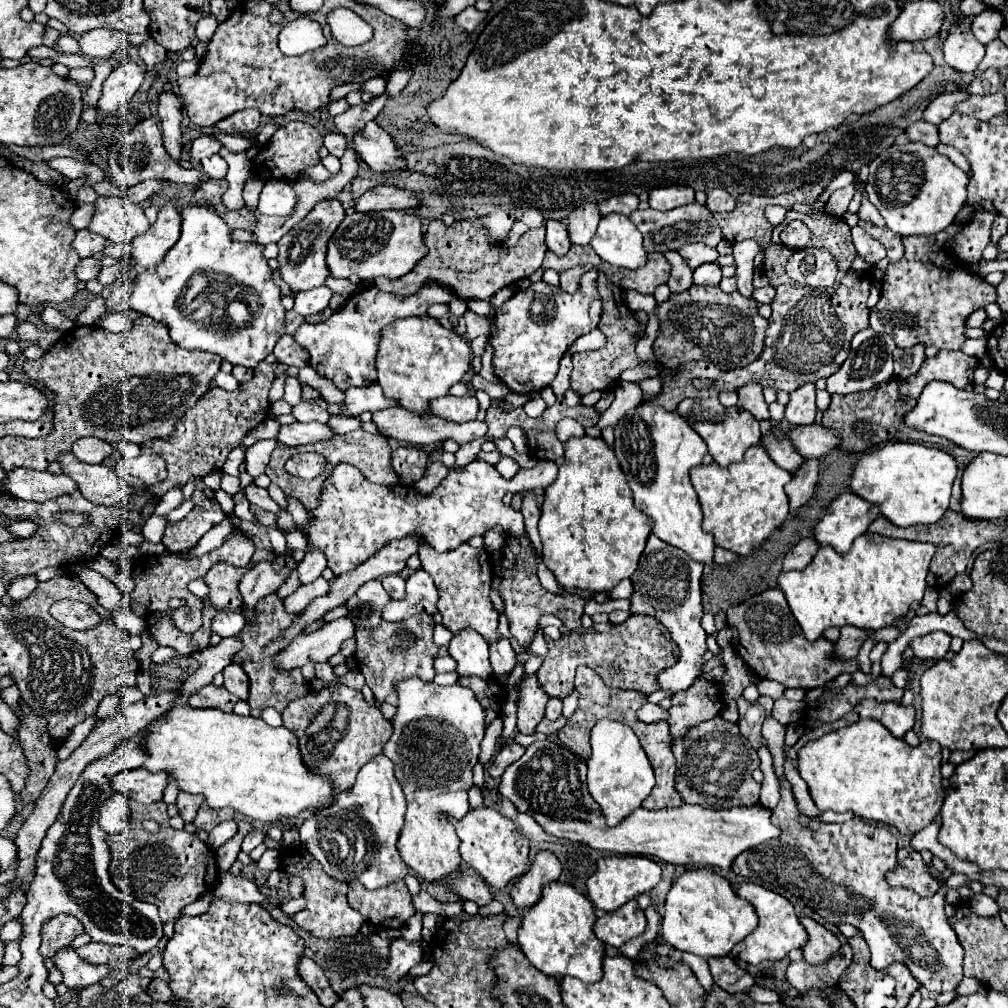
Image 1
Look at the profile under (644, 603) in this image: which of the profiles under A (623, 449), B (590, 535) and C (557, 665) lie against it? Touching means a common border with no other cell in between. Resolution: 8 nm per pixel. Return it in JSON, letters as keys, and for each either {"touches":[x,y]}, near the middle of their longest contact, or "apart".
{"A":{"touches":[677,547]},"B":{"touches":[640,555]},"C":{"touches":[655,619]}}

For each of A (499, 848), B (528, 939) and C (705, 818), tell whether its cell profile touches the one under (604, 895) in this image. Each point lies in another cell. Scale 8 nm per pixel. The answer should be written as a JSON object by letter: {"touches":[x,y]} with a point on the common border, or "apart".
{"A":"apart","B":{"touches":[591,901]},"C":{"touches":[631,855]}}

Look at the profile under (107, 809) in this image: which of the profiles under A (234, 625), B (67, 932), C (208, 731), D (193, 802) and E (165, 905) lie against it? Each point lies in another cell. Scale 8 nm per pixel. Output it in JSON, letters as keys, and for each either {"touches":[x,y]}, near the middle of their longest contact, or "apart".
{"A":"apart","B":"apart","C":"apart","D":"apart","E":{"touches":[128,821]}}

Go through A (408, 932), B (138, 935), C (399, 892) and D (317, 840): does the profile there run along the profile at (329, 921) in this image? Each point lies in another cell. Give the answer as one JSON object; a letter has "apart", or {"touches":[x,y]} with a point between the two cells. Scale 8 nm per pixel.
{"A":"apart","B":"apart","C":{"touches":[351,906]},"D":{"touches":[320,865]}}

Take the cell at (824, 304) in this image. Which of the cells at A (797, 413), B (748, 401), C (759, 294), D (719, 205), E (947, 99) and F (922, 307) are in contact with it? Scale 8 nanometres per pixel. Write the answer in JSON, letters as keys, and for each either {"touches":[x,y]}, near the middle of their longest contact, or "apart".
{"A":{"touches":[801,385]},"B":{"touches":[752,382]},"C":{"touches":[773,296]},"D":"apart","E":"apart","F":{"touches":[868,320]}}

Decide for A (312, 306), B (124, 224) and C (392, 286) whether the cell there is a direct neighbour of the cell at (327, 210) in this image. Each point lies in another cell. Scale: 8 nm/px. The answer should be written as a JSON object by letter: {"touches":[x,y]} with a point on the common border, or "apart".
{"A":{"touches":[308,289]},"B":"apart","C":"apart"}

